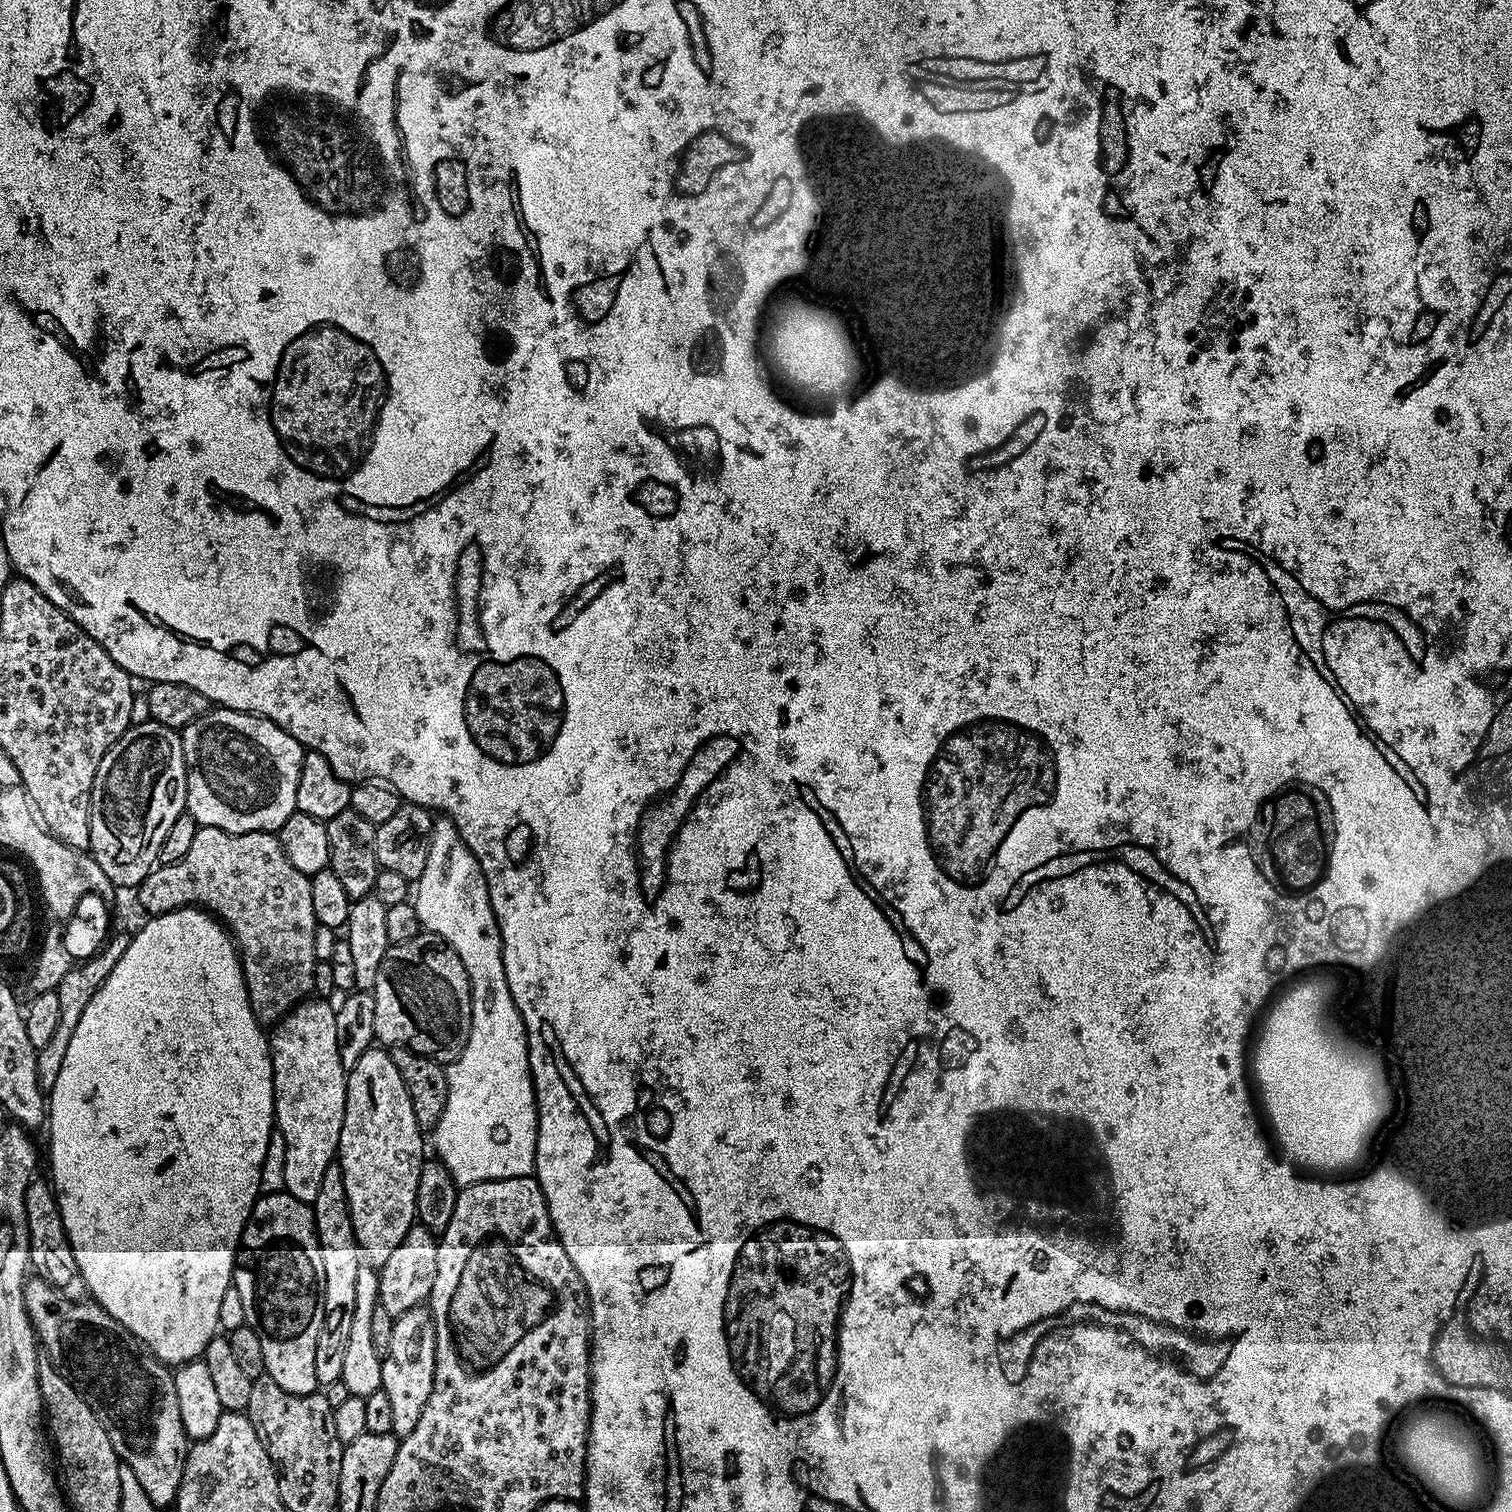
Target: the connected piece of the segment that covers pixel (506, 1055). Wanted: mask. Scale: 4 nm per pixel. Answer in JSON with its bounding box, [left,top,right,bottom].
[414,814,536,1186]

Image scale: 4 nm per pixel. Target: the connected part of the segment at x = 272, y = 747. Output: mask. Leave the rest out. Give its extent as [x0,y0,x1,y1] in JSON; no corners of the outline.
[179,706,306,834]

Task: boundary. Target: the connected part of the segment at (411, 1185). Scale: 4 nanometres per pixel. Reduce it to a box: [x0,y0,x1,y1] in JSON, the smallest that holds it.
[338,1046,426,1270]

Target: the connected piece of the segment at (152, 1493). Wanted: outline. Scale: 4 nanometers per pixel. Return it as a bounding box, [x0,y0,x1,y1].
[24,1278,190,1510]

